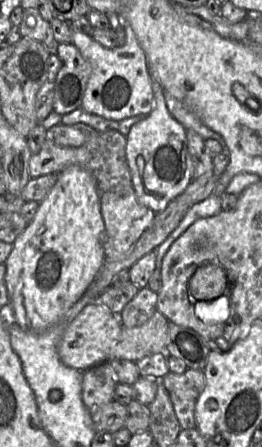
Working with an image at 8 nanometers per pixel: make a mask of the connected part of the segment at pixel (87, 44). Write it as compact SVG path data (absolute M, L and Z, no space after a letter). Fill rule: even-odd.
M120 16L119 28L125 32L125 44L106 49L92 40L90 35L71 29L73 44L91 65L91 74L80 108L109 120L122 120L138 115L147 115L153 107L152 78L148 61L130 23Z

